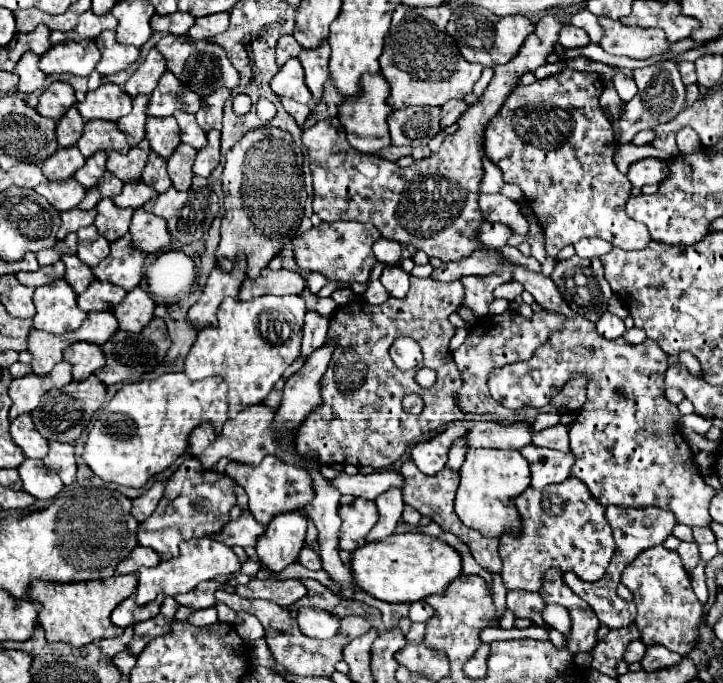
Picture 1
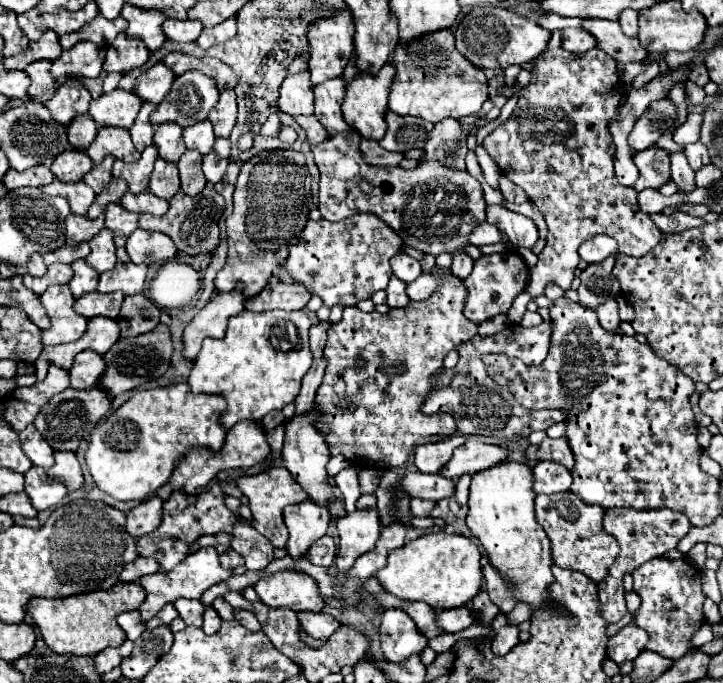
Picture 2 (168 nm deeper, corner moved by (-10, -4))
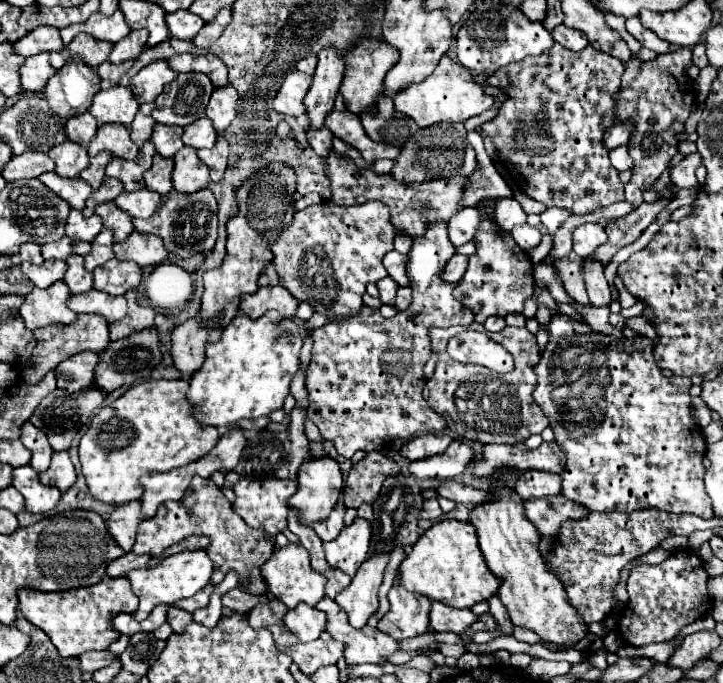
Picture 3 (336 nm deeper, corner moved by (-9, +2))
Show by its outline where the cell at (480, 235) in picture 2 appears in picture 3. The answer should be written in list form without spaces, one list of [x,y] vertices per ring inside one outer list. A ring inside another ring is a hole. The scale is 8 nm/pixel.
[[[469,207],[469,209],[459,211],[447,223],[451,245],[453,247],[461,247],[461,245],[469,243],[473,239],[473,235],[475,235],[477,227],[479,227],[479,211],[475,207]]]

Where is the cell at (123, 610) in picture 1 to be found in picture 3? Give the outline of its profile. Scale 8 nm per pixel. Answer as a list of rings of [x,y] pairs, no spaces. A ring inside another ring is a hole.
[[[119,613],[119,615],[113,619],[113,627],[115,627],[119,633],[129,635],[129,637],[141,631],[141,625],[139,625],[139,623],[133,619],[133,615],[129,615],[129,613]]]

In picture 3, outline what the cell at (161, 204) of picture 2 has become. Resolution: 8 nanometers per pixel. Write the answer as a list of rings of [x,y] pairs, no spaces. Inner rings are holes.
[[[141,189],[141,191],[133,191],[133,193],[123,191],[115,199],[115,205],[119,209],[127,211],[127,215],[131,215],[131,217],[145,217],[147,219],[147,217],[151,217],[151,213],[155,213],[159,201],[161,201],[161,197],[155,191]]]

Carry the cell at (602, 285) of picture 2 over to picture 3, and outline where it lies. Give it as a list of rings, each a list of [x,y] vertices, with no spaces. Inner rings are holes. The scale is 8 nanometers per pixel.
[[[661,201],[659,205],[649,205],[649,203],[641,203],[633,213],[629,213],[627,217],[619,217],[619,219],[613,219],[611,225],[605,225],[605,231],[609,235],[609,241],[605,241],[597,251],[595,255],[599,257],[599,261],[603,265],[607,265],[611,261],[611,257],[615,257],[615,253],[633,243],[649,225],[651,221],[657,217],[657,213],[667,207],[665,201]]]

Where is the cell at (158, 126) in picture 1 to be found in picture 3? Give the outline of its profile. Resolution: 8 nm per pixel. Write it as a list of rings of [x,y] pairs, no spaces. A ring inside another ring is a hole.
[[[157,123],[153,127],[153,135],[151,135],[151,141],[155,143],[155,151],[161,157],[173,157],[183,147],[181,133],[183,133],[183,127]]]

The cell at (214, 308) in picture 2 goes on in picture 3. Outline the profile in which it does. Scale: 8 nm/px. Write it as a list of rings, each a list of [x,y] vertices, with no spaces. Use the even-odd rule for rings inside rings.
[[[199,317],[189,319],[173,329],[171,333],[171,357],[175,369],[183,377],[193,377],[193,373],[205,361],[205,347],[219,341],[221,329],[201,327]]]

